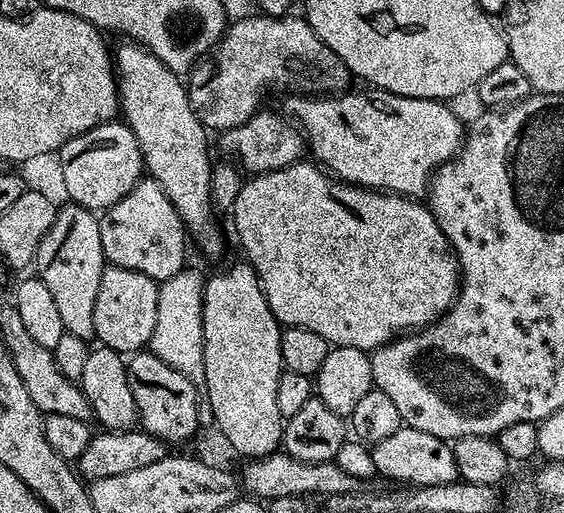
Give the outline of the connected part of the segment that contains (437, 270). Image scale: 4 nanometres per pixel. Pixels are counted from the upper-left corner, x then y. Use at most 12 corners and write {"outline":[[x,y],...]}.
{"outline":[[311,161],[235,231],[283,327],[370,353],[442,319],[430,206]]}

